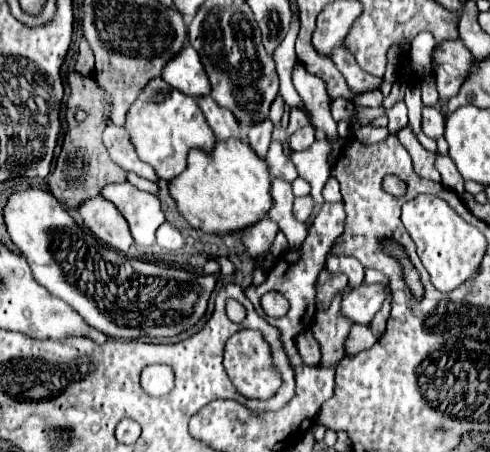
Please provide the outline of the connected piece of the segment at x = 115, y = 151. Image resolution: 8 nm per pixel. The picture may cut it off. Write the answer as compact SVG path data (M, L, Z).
M108 125L102 135L102 141L104 141L106 149L110 151L110 157L114 163L118 163L122 169L132 171L144 179L150 179L152 183L158 183L156 171L148 163L140 161L140 157L136 155L136 149L134 149L126 129L120 129L118 125Z

